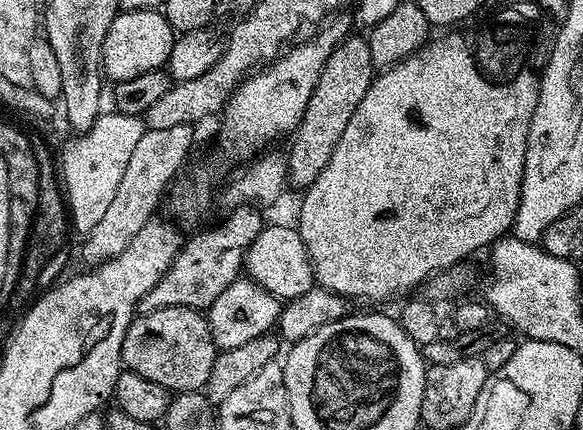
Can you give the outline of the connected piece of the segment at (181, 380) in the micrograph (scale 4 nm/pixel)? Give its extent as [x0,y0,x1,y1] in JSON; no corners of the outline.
[120,306,218,392]

